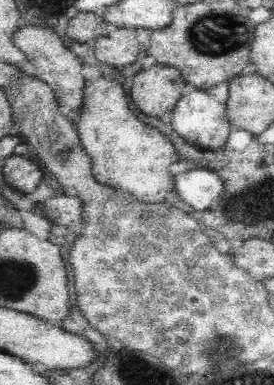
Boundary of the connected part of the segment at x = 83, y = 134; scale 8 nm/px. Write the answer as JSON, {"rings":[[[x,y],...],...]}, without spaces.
{"rings":[[[106,78],[98,79],[94,81],[94,79],[85,79],[84,84],[84,107],[80,112],[78,117],[78,121],[74,124],[76,130],[78,131],[78,139],[82,149],[88,155],[88,158],[92,160],[92,175],[94,179],[101,183],[102,185],[107,185],[108,187],[113,187],[114,189],[120,189],[121,191],[127,191],[128,193],[132,194],[134,198],[138,199],[142,203],[160,203],[164,201],[164,197],[166,197],[166,193],[174,193],[175,192],[175,181],[174,176],[168,172],[168,168],[173,163],[178,163],[180,161],[180,153],[175,150],[175,147],[171,144],[171,139],[168,139],[166,136],[161,135],[158,130],[145,125],[138,121],[138,119],[133,115],[128,107],[128,101],[126,95],[124,94],[124,89],[117,80],[109,81]]]}

